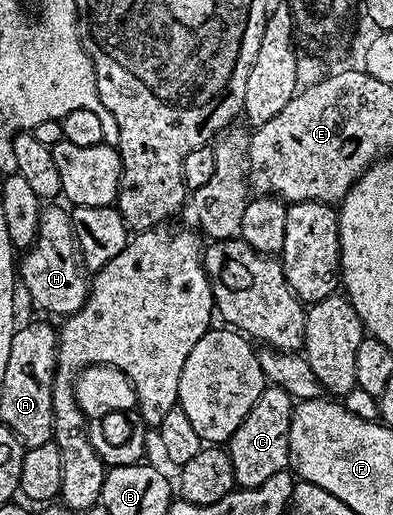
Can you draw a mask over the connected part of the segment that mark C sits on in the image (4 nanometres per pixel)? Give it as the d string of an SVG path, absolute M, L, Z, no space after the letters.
M272 385L266 386L265 390L261 392L261 396L255 401L255 405L251 405L247 417L243 417L239 429L235 429L235 433L229 438L227 444L233 466L233 482L238 488L244 489L263 485L263 481L267 481L267 477L289 467L289 425L294 406L295 400L282 387Z

